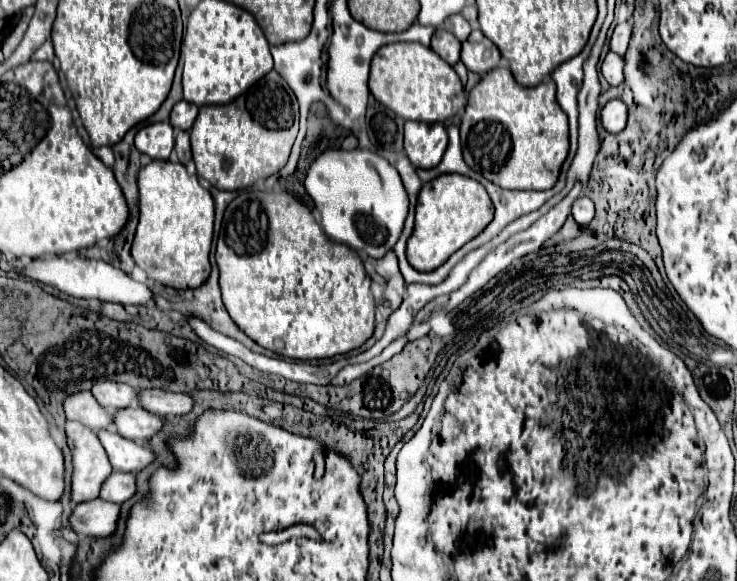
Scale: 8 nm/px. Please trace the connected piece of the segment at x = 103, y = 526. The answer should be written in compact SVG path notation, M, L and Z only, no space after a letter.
M88 500L74 508L70 522L76 534L88 538L110 538L116 532L120 504L106 500Z

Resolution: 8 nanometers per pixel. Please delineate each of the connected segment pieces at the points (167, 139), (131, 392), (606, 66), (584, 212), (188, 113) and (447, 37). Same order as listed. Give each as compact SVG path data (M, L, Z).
M154 122L138 130L136 148L154 160L168 160L174 148L174 128L168 122Z
M96 382L92 386L92 394L96 396L96 400L104 408L110 408L110 410L140 406L138 390L128 386L128 384L120 384L120 382Z
M608 52L602 62L602 74L610 86L620 86L624 82L624 56Z
M580 196L572 206L572 216L580 226L588 226L592 222L592 218L594 218L594 212L596 212L594 202L590 198L586 198L586 196Z
M178 102L174 108L172 108L172 114L170 114L170 124L174 128L180 128L180 130L190 130L194 120L198 116L198 106L196 104L190 104L190 102Z
M438 28L436 34L434 34L434 40L432 40L432 50L442 58L446 60L450 66L454 66L458 60L460 60L460 42L450 34L446 32L444 28Z

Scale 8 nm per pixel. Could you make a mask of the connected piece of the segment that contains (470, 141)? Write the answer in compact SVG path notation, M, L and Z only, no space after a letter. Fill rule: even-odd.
M510 68L490 70L470 92L460 124L466 164L508 190L550 190L570 150L568 116L556 100L554 80L534 88L520 86Z

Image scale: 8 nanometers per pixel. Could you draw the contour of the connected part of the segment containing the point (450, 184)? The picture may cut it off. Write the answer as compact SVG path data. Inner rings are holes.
M442 174L422 186L416 204L416 226L408 240L408 262L420 272L442 266L456 250L476 238L494 218L494 206L486 188L462 174Z

